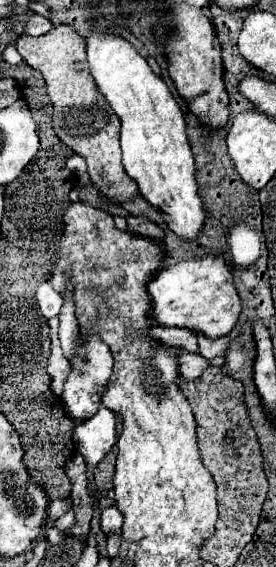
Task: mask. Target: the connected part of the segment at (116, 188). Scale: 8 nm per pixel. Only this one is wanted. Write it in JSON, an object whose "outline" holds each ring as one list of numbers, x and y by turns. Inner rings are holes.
{"outline":[[60,24,38,38,26,34,18,36,16,50,30,68,42,74,48,88,48,98,54,106,54,130,68,148,72,148,74,152,82,154,84,160,88,160,90,178,94,180,98,190,108,194,116,202,134,198,138,194,136,182,132,182,132,178,126,176,120,162,120,118,112,112,110,104,96,88,96,82,86,64,84,38,78,36,72,26]]}

